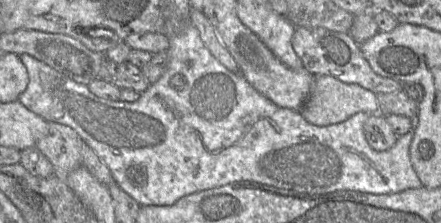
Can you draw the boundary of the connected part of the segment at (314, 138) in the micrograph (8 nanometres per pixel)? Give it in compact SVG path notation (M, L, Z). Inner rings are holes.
M190 22L182 25L176 33L169 34L167 37L169 38L169 47L166 50L167 65L165 72L157 82L152 85L150 84L148 89L141 93L139 99L135 102L121 100L113 102L100 99L89 91L88 86L69 79L47 64L25 53L19 57L27 69L29 81L27 88L19 96L18 102L22 103L26 108L47 122L59 123L74 129L81 139L94 150L100 160L108 167L117 185L138 202L140 206L171 206L185 196L234 182L256 182L287 192L293 192L296 194L295 196L308 197L321 196L339 190L359 191L370 194L392 194L407 189L423 187L410 159L410 145L419 124L418 115L415 115L411 119L412 128L410 131L398 137L396 143L390 149L386 151L376 151L368 144L364 131L365 122L370 114L358 112L343 122L327 126L311 124L302 116L301 110L292 110L277 106L258 93L241 74L235 74L223 66L205 47L198 30ZM176 74L185 77L185 87L181 90L176 90L170 84L171 77Z

